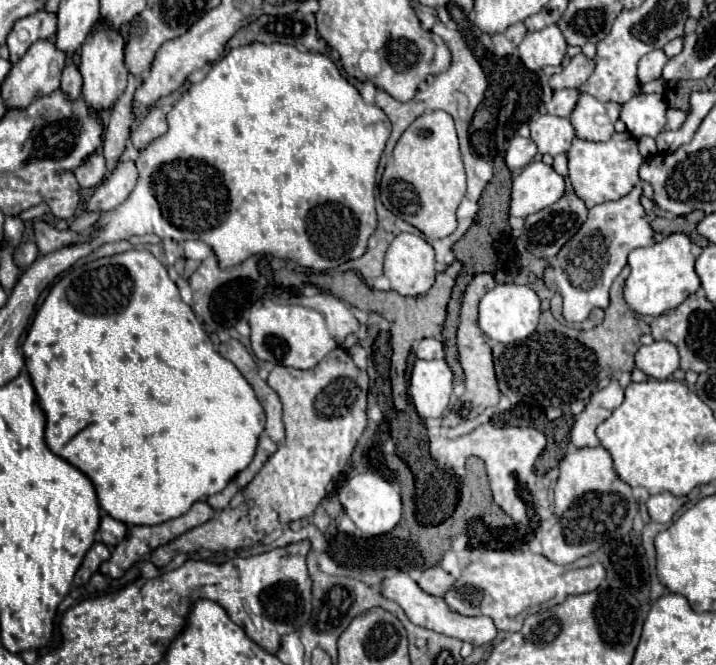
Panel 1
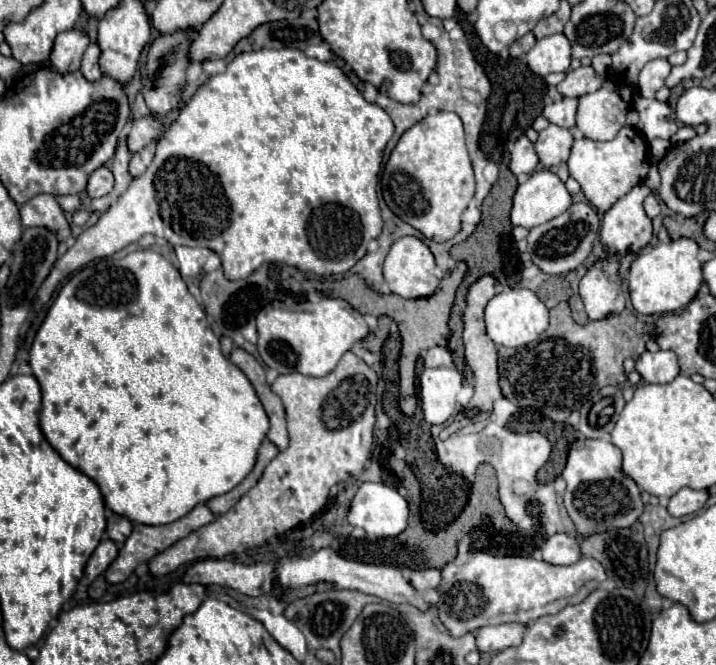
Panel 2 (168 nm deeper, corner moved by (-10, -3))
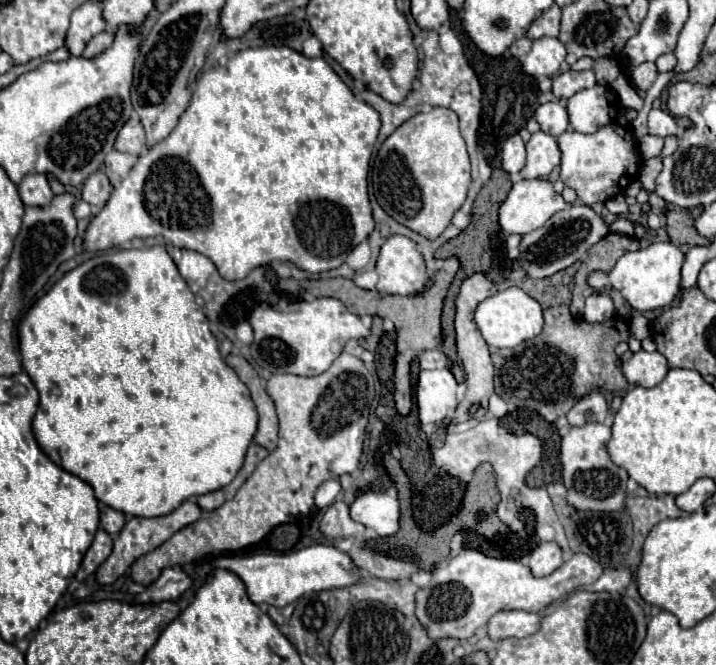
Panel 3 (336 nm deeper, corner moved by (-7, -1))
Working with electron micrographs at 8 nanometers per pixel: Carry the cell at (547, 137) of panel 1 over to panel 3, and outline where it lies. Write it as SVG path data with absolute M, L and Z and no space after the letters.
M538 131L530 137L526 143L526 153L528 161L526 167L522 169L522 175L526 179L536 179L536 177L546 177L554 167L560 165L560 147L556 137Z

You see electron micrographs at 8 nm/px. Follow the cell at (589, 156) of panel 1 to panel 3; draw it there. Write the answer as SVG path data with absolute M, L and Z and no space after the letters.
M620 123L606 125L592 135L584 135L578 131L564 131L558 137L558 145L562 151L560 163L560 179L564 185L572 187L580 201L586 205L606 203L608 199L626 191L626 187L638 179L640 173L640 155L636 151L636 141L632 129Z

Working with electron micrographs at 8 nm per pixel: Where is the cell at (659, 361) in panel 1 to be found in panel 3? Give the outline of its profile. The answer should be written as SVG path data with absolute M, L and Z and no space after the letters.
M640 349L626 363L622 363L622 371L624 371L626 379L640 387L658 385L666 377L668 369L670 369L668 361L662 353L658 353L658 351L648 353L644 349Z

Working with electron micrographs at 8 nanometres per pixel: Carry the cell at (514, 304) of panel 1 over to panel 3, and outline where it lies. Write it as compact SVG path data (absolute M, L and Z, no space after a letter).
M510 287L504 291L498 291L496 295L484 299L476 309L476 323L490 347L516 347L522 341L528 341L536 337L542 331L544 319L542 319L542 307L536 299L532 299L528 293L524 293L518 287Z

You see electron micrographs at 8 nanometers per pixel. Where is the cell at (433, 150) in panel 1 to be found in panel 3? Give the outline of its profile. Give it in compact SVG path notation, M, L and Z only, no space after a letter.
M446 107L418 113L400 125L400 129L382 143L372 167L372 189L382 209L426 239L436 239L450 225L452 215L466 201L468 185L470 161L466 143L458 131L456 113Z

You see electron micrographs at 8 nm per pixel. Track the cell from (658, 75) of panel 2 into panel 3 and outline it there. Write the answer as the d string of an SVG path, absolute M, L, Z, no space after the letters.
M656 63L638 65L638 67L632 71L632 81L634 81L636 89L642 89L642 91L648 91L648 89L652 87L652 83L656 81L656 77L658 77Z

